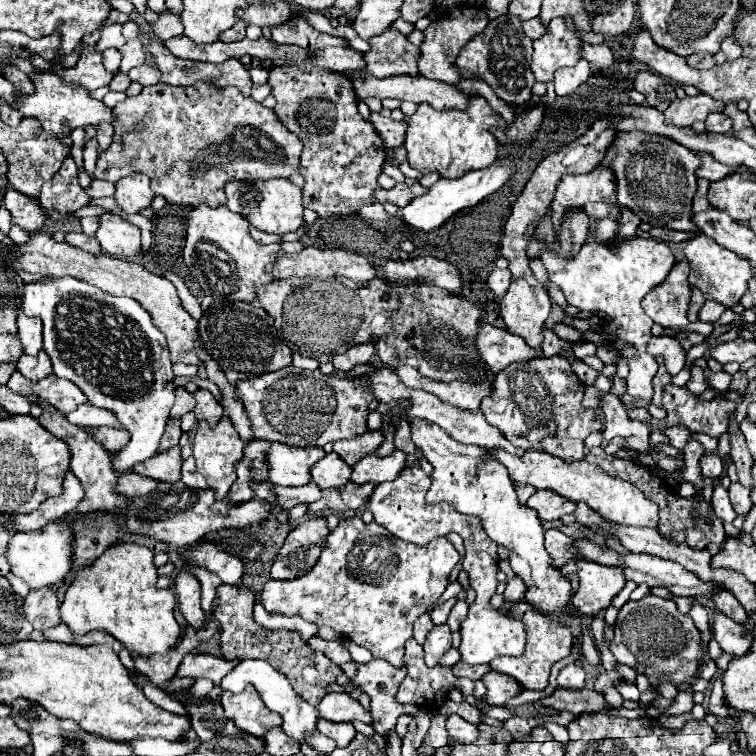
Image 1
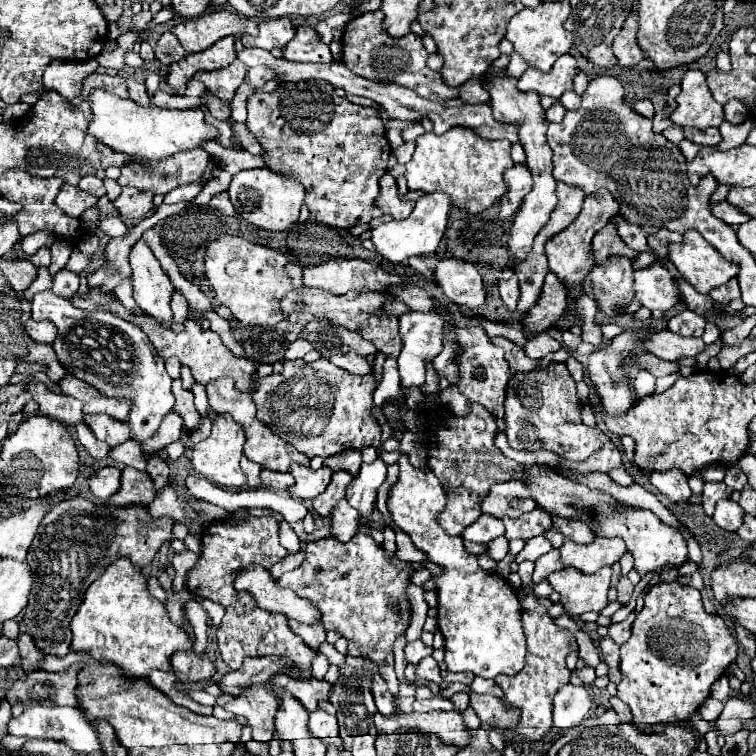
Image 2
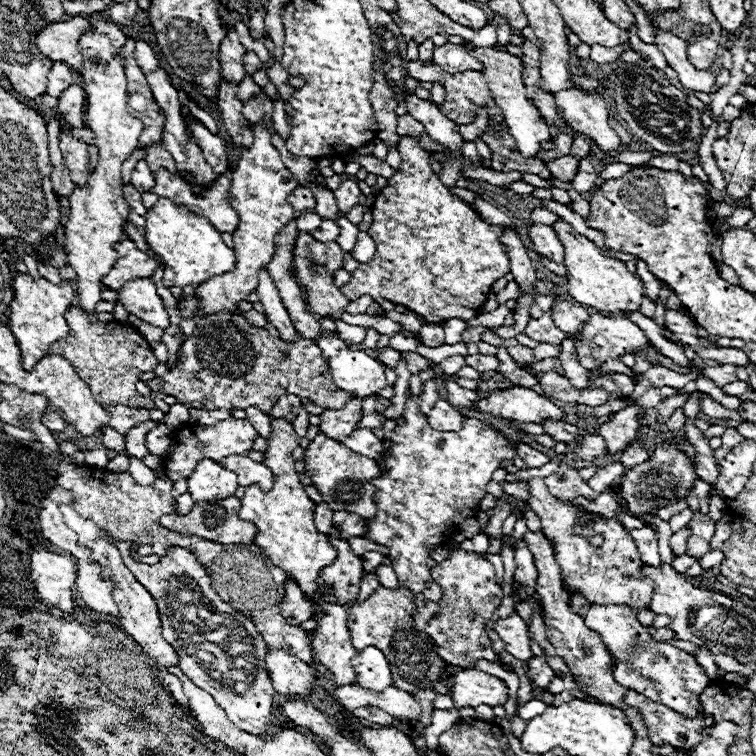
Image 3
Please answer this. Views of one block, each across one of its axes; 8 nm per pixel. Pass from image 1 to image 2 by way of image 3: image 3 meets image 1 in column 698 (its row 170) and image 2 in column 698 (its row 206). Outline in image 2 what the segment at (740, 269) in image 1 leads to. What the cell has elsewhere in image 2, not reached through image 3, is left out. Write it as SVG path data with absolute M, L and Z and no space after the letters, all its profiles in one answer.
M688 230L680 244L668 244L668 260L702 294L708 294L738 274L738 266L728 262L696 230Z

